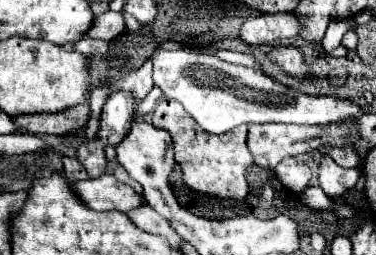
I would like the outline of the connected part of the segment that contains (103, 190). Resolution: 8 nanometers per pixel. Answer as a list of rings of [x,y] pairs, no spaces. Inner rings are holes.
[[[101,175],[97,179],[85,179],[77,181],[75,189],[79,197],[95,211],[123,211],[129,213],[135,207],[143,207],[143,197],[133,191],[129,185],[119,183],[113,175]]]

